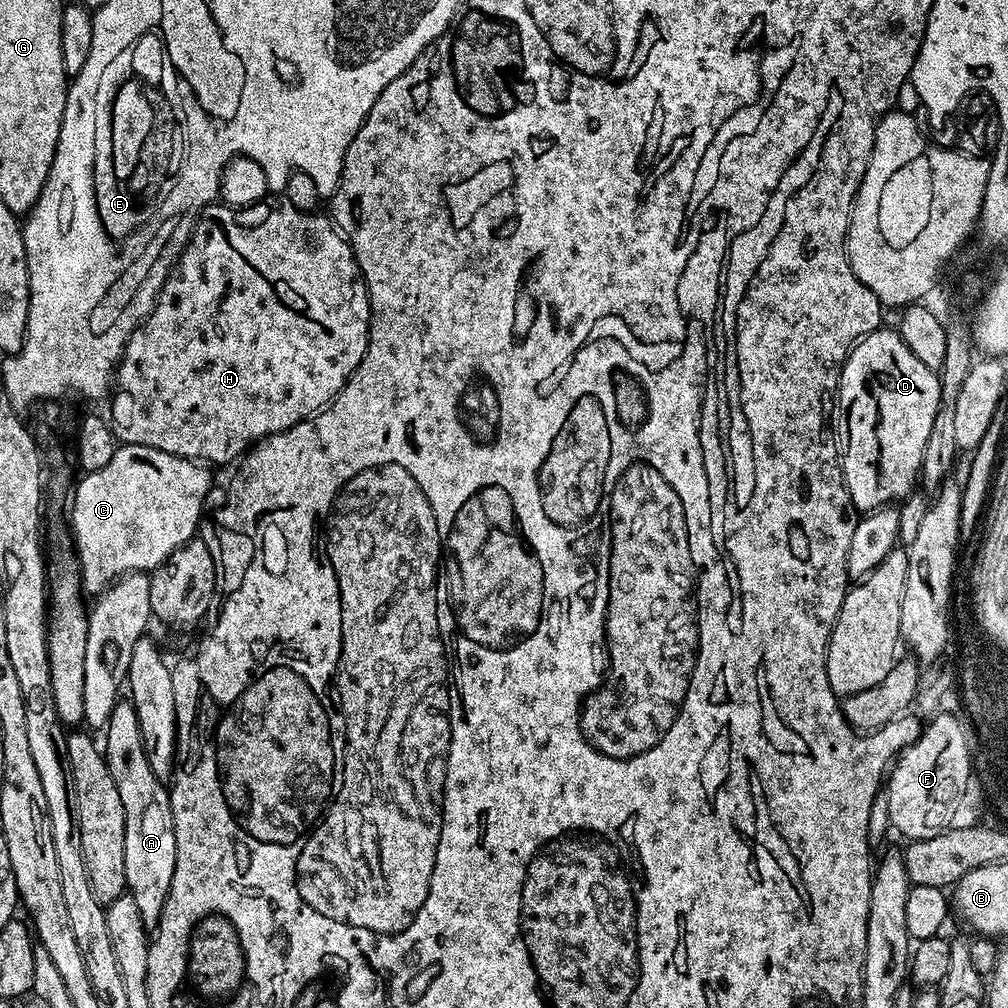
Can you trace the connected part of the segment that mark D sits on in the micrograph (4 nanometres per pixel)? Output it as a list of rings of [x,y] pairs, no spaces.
[[[881,326],[853,346],[852,353],[848,355],[848,360],[844,364],[844,369],[840,375],[838,395],[834,400],[834,424],[836,420],[836,432],[838,435],[844,436],[844,452],[842,448],[842,459],[838,465],[840,473],[844,476],[844,485],[854,502],[857,513],[867,514],[875,511],[877,508],[895,505],[914,492],[918,481],[921,479],[920,467],[922,466],[923,455],[926,451],[927,438],[930,436],[935,415],[938,413],[939,398],[939,375],[930,366],[926,366],[926,362],[918,362],[918,358],[914,358],[914,354],[910,354],[910,346],[906,346],[906,342],[902,342],[899,331],[892,329],[891,332],[887,326]]]

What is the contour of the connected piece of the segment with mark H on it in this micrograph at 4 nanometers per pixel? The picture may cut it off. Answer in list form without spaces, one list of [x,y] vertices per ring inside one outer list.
[[[213,202],[200,211],[183,254],[172,265],[172,271],[156,296],[152,313],[137,326],[134,334],[130,334],[120,363],[116,366],[114,383],[110,389],[110,423],[112,433],[120,444],[150,446],[166,454],[203,462],[208,466],[228,464],[231,460],[239,461],[264,437],[285,432],[298,422],[315,416],[344,389],[344,383],[352,377],[368,349],[368,287],[364,285],[364,277],[358,274],[352,247],[327,215],[319,216],[316,212],[295,208],[287,202],[281,204],[281,211],[270,213],[257,228],[243,228],[236,221],[237,213],[220,202]]]

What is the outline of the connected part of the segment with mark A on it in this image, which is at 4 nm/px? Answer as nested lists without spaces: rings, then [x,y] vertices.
[[[121,698],[117,704],[120,708],[114,706],[103,733],[102,751],[105,762],[110,766],[110,775],[114,777],[114,786],[118,786],[122,814],[126,816],[126,892],[134,898],[145,927],[152,930],[160,921],[164,900],[174,878],[174,814],[165,781],[150,770],[150,762],[142,746],[142,730],[138,730],[138,714],[131,699]]]

